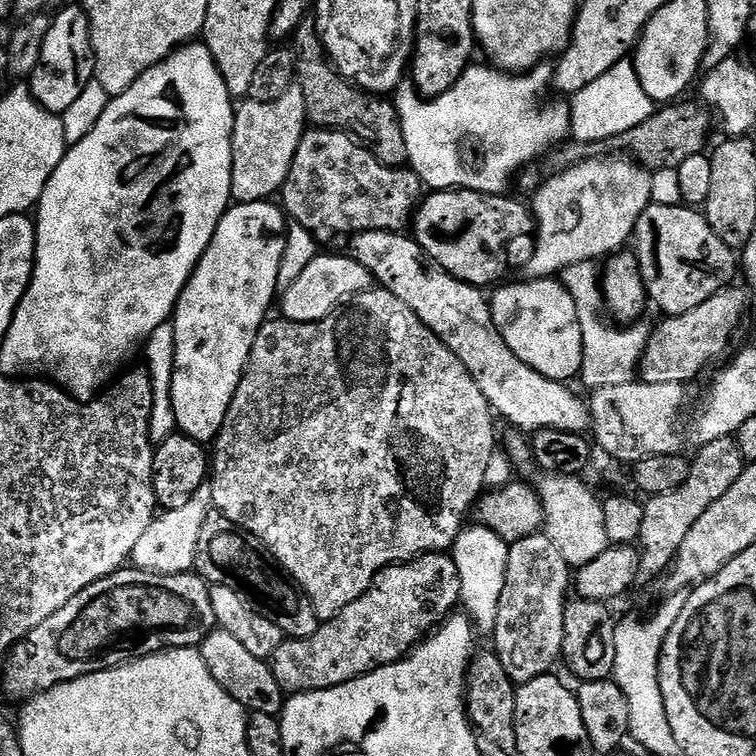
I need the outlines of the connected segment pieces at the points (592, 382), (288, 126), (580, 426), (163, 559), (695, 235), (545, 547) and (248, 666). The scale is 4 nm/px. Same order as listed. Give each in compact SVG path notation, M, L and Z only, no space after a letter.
M593 261L578 262L576 265L566 266L558 275L560 283L566 286L566 290L570 290L574 306L578 310L578 322L584 335L582 380L585 380L592 390L633 383L640 371L640 359L644 357L650 335L650 328L644 325L644 322L617 326L606 319L602 272L596 267Z
M294 86L282 98L269 104L244 102L236 108L236 121L232 131L232 198L237 204L249 204L275 197L290 174L290 162L298 154L298 142L302 142L306 131L306 102L302 90Z
M386 230L358 232L347 241L347 251L352 259L366 266L379 287L394 294L394 298L402 298L402 302L426 322L428 329L458 354L458 362L470 370L474 382L478 382L478 390L486 394L497 417L505 416L513 429L524 434L547 428L587 433L592 428L592 413L585 397L583 400L575 396L567 383L546 378L526 366L526 362L506 346L498 326L494 326L489 297L481 289L442 270L424 253L415 238L404 235L408 234Z
M206 482L200 487L198 494L194 494L190 502L186 502L186 506L173 512L161 511L150 522L146 534L142 534L141 540L134 546L131 563L141 572L153 572L163 576L193 571L198 554L198 538L202 535L202 526L213 508L212 486Z
M650 203L638 218L634 233L634 252L644 275L649 301L657 304L665 317L681 316L694 310L694 306L702 306L702 302L714 298L714 294L729 287L738 276L737 253L714 234L703 211L675 203Z
M537 534L530 538L522 538L522 542L514 542L508 546L508 561L506 562L506 586L502 586L502 598L498 602L498 618L494 630L490 634L490 640L493 640L496 657L506 666L506 674L510 674L513 684L519 686L530 682L539 676L547 676L553 671L552 668L557 663L561 663L564 655L564 610L570 603L570 567L566 559L562 558L562 553L554 546L554 542L545 534Z
M217 627L216 631L204 639L198 651L214 682L218 682L218 686L222 686L222 690L226 690L226 694L230 694L230 698L234 698L234 702L241 704L249 713L279 716L284 711L286 694L282 686L278 686L278 678L274 678L271 663L262 658L254 658L254 654L250 654L250 650L241 646L231 634L226 634L226 630Z

